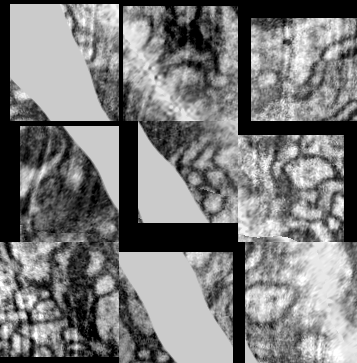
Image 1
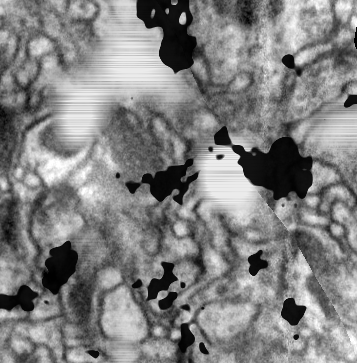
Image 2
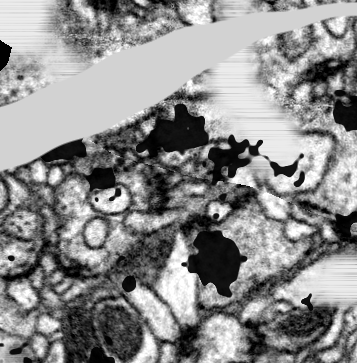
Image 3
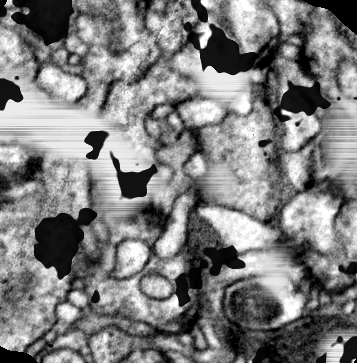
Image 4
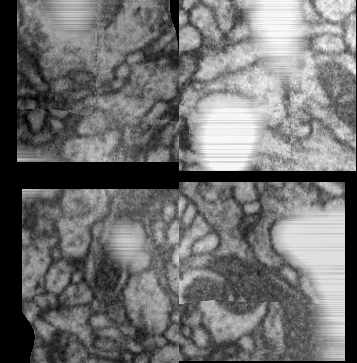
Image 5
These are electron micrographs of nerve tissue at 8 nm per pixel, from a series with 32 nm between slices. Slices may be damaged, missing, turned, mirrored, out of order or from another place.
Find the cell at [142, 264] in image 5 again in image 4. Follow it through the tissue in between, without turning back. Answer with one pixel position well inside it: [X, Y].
[295, 167]

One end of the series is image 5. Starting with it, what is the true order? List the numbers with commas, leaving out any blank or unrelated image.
5, 1, 2, 4, 3

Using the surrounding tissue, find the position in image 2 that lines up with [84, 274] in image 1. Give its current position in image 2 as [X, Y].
[94, 264]

